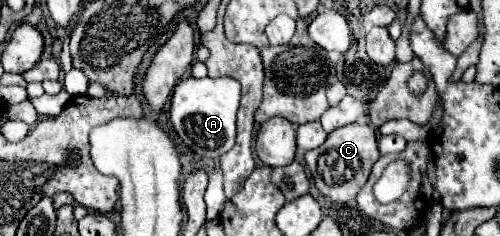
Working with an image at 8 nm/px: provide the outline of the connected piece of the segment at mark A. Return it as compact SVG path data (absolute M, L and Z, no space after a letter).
M230 76L218 78L182 78L172 94L170 120L180 140L196 154L218 160L234 146L236 136L236 112L240 106L240 84Z

